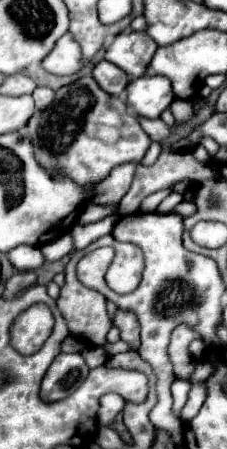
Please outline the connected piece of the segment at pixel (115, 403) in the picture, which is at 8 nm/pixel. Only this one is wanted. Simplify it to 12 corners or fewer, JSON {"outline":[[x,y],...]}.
{"outline":[[116,393],[100,397],[98,423],[110,425],[124,409],[124,399]]}

